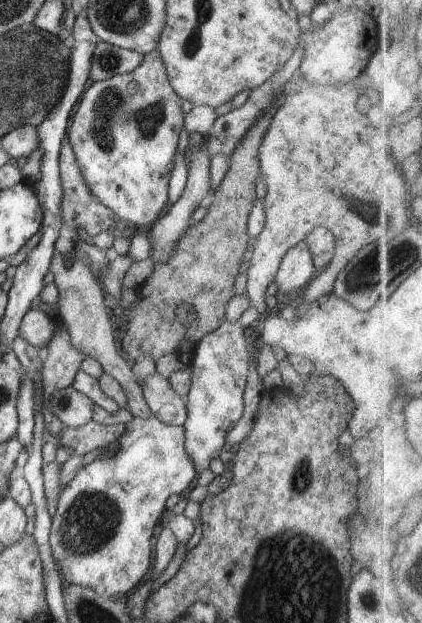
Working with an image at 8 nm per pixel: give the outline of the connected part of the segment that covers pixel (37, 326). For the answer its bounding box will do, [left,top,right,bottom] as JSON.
[19,310,55,352]

